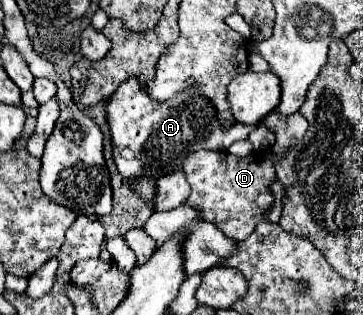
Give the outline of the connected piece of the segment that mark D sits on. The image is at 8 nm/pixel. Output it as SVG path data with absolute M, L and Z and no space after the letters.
M271 112L267 118L273 118L273 128L277 134L277 142L267 154L249 154L247 158L233 156L229 152L207 152L199 150L191 154L183 162L183 172L187 176L187 182L191 184L191 196L187 198L187 204L191 204L195 210L199 210L199 216L207 222L215 224L223 234L245 240L255 230L255 226L265 220L265 212L273 206L275 196L269 192L269 184L275 180L275 162L277 158L283 158L287 150L291 150L299 140L305 136L309 124L307 120L297 112L291 114L291 118L281 118L279 114Z

